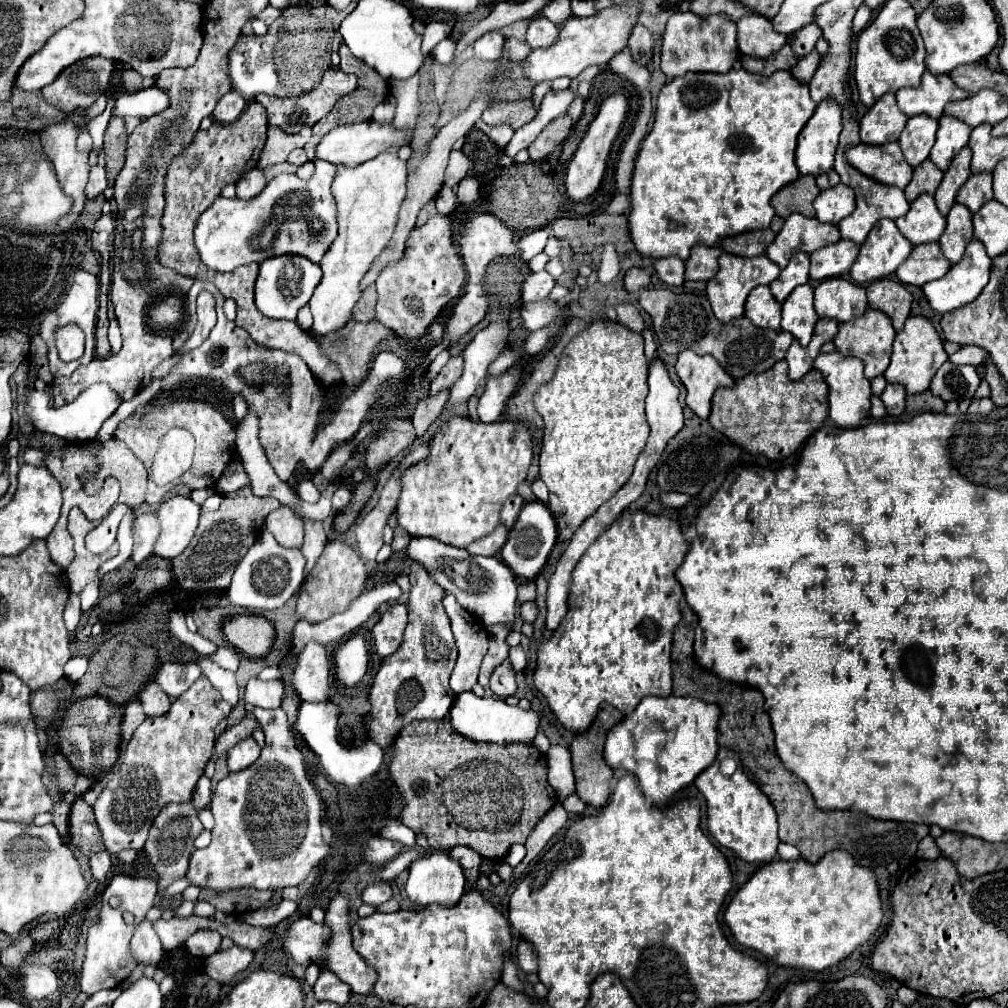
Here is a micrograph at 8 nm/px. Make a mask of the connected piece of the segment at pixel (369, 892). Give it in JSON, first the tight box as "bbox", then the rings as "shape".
{"bbox":[361,881,391,905],"shape":[[[377,881],[373,885],[369,885],[363,895],[361,895],[363,903],[369,903],[369,905],[381,905],[385,901],[391,899],[391,883],[389,881]]]}

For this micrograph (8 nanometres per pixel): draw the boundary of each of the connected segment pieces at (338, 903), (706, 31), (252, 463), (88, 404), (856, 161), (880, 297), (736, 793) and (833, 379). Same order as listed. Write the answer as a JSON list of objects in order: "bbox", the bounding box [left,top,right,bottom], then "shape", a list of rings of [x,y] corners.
[{"bbox":[321,893,377,995],"shape":[[[337,893],[331,899],[331,903],[329,903],[327,911],[325,911],[325,921],[323,923],[325,923],[325,927],[331,933],[329,939],[321,947],[321,951],[323,951],[321,959],[323,959],[325,967],[329,971],[333,971],[339,979],[343,979],[351,987],[353,993],[371,995],[371,991],[375,987],[375,981],[377,981],[377,971],[371,965],[367,965],[363,961],[363,957],[353,949],[353,943],[351,943],[351,923],[349,923],[349,897],[347,895]]]},{"bbox":[661,11,739,77],"shape":[[[693,11],[675,13],[667,21],[667,29],[663,33],[661,47],[661,71],[669,77],[685,77],[687,71],[711,71],[711,73],[727,73],[735,59],[739,59],[737,47],[737,25],[725,13],[709,15],[707,19],[699,17]]]},{"bbox":[235,407,299,507],"shape":[[[247,407],[247,415],[237,423],[235,433],[237,433],[235,449],[241,455],[245,473],[251,477],[253,493],[273,497],[285,507],[297,507],[299,505],[297,493],[275,475],[259,443],[259,419],[253,407]]]},{"bbox":[26,369,121,441],"shape":[[[31,369],[29,379],[26,381],[26,386],[28,387],[26,395],[27,413],[29,413],[29,419],[35,425],[35,429],[45,431],[45,433],[53,433],[53,435],[63,437],[67,441],[95,441],[103,421],[109,419],[117,411],[117,407],[121,405],[121,397],[111,387],[99,383],[99,385],[93,385],[87,391],[83,391],[79,397],[67,405],[60,408],[49,407],[47,395],[39,393],[40,391],[33,387],[33,379],[36,379],[36,376],[36,371]]]},{"bbox":[845,143,913,187],"shape":[[[857,143],[845,147],[845,159],[863,175],[893,187],[907,187],[913,175],[913,167],[907,165],[899,143],[867,145]]]},{"bbox":[867,279,911,333],"shape":[[[891,279],[871,283],[867,287],[867,301],[871,309],[879,309],[891,317],[897,333],[903,329],[903,323],[911,313],[911,293],[901,283]]]},{"bbox":[695,747,781,863],"shape":[[[721,747],[715,763],[711,767],[707,767],[695,779],[695,787],[703,793],[703,797],[707,801],[709,833],[723,847],[735,851],[743,861],[747,861],[747,863],[769,863],[775,859],[777,847],[781,843],[779,835],[777,835],[777,813],[775,813],[771,801],[767,799],[767,795],[763,795],[759,791],[759,787],[747,779],[741,765],[729,777],[725,777],[721,773],[719,765],[725,757],[735,757],[735,753],[731,749]]]},{"bbox":[815,351,871,427],"shape":[[[839,351],[821,353],[815,359],[815,369],[823,373],[829,385],[829,417],[839,427],[859,427],[871,419],[871,383],[863,375],[863,361],[855,357],[845,357]]]}]

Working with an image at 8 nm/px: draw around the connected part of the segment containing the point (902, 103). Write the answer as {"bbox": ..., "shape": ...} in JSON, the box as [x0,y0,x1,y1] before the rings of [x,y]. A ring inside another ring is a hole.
{"bbox":[897,71,969,119],"shape":[[[925,71],[919,87],[897,91],[897,105],[907,117],[929,115],[933,119],[939,119],[947,103],[965,99],[967,95],[969,93],[959,89],[947,75],[933,75]]]}

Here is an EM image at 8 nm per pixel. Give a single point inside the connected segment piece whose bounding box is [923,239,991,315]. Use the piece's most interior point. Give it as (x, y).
(965, 280)

